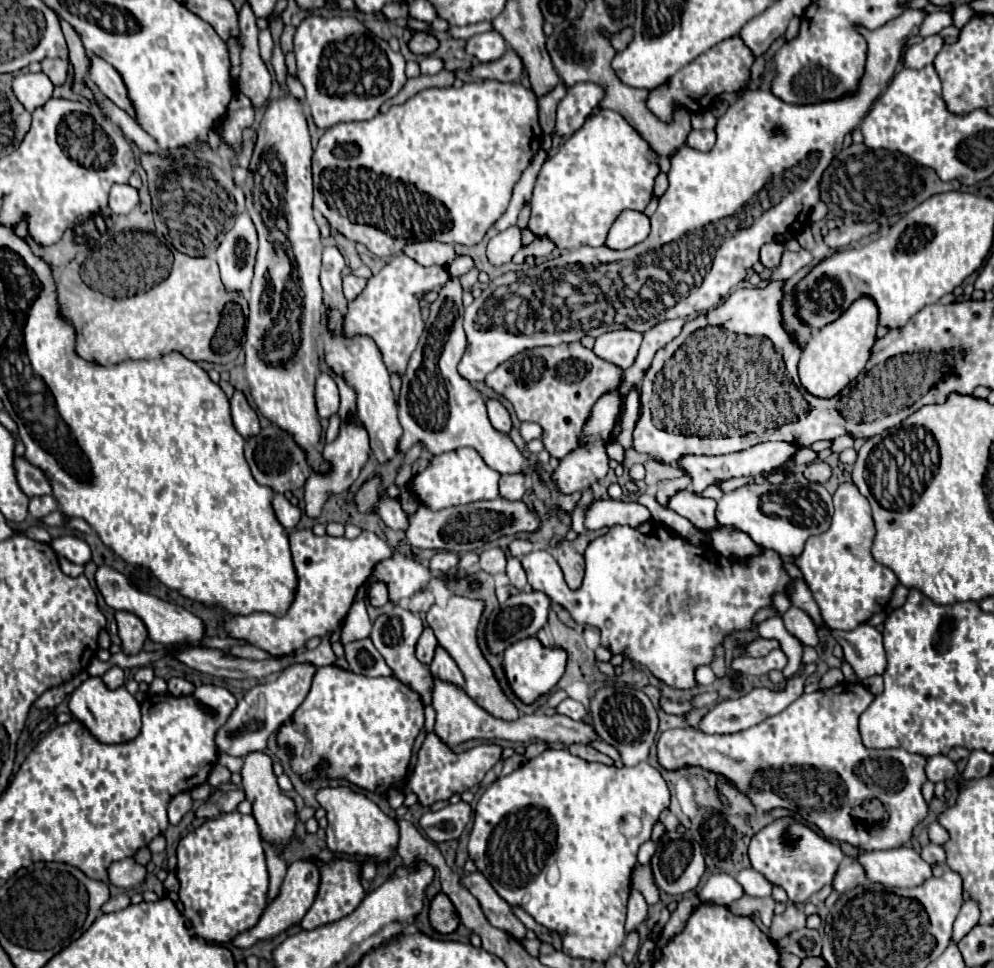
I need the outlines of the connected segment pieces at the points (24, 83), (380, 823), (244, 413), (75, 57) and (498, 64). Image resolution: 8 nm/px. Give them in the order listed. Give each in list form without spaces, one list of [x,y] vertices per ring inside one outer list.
[[[22,73],[14,77],[12,91],[28,111],[34,111],[52,97],[54,85],[44,73]]]
[[[324,787],[316,793],[316,801],[328,813],[328,827],[326,827],[326,845],[332,853],[352,853],[352,855],[366,855],[384,861],[392,857],[398,845],[398,825],[392,817],[388,817],[374,801],[370,801],[364,793],[354,791],[352,787]]]
[[[236,391],[234,397],[230,399],[230,405],[232,405],[232,421],[234,421],[236,431],[238,431],[244,439],[250,439],[250,435],[258,435],[258,431],[260,431],[258,415],[256,415],[256,411],[248,405],[244,393]]]
[[[58,15],[58,19],[60,19],[62,31],[64,31],[68,49],[70,49],[70,63],[74,67],[74,91],[80,93],[80,95],[84,95],[84,97],[88,97],[92,101],[92,93],[90,93],[88,85],[84,85],[84,79],[88,79],[88,53],[82,47],[82,41],[78,39],[78,35],[70,27],[70,23],[66,23],[60,15]]]
[[[508,49],[500,59],[480,63],[472,69],[472,79],[496,79],[496,81],[518,81],[522,73],[522,61],[516,51]]]

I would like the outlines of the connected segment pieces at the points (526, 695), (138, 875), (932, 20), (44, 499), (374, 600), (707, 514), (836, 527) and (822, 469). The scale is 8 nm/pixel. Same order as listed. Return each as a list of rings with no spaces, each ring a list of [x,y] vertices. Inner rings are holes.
[[[538,637],[530,639],[520,639],[518,643],[510,645],[504,651],[504,671],[508,677],[508,683],[512,691],[524,701],[524,703],[534,703],[540,695],[546,695],[552,691],[552,687],[558,683],[566,667],[566,651],[560,647],[544,647]]]
[[[132,857],[112,863],[108,867],[108,879],[116,887],[124,887],[124,889],[134,887],[140,881],[144,881],[144,877],[146,877],[146,869],[142,865],[138,865]]]
[[[928,13],[928,17],[924,19],[922,27],[920,27],[920,35],[928,37],[928,35],[936,35],[940,33],[944,27],[948,27],[952,23],[952,17],[948,13]]]
[[[42,495],[42,497],[32,497],[30,499],[30,515],[40,519],[46,517],[48,513],[58,511],[58,501],[52,495]]]
[[[374,583],[368,589],[368,601],[372,607],[384,607],[388,605],[388,589],[384,583]]]
[[[680,491],[670,499],[670,509],[676,511],[678,515],[686,517],[696,529],[710,533],[720,527],[716,521],[716,501],[714,499],[704,499],[700,495],[694,495],[692,491]]]
[[[842,483],[832,495],[832,503],[834,515],[828,531],[810,537],[802,549],[802,557],[798,555],[794,563],[800,571],[804,569],[804,581],[818,601],[826,625],[830,629],[850,631],[888,605],[898,579],[894,571],[876,563],[870,553],[876,531],[868,499],[860,495],[854,483]]]
[[[814,461],[814,463],[806,465],[806,469],[804,469],[804,477],[814,483],[824,483],[830,479],[830,475],[832,475],[832,469],[824,461]]]

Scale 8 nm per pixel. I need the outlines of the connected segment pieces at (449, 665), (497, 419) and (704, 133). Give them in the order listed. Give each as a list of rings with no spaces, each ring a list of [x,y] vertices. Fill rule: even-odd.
[[[442,647],[436,649],[434,661],[430,663],[430,671],[436,679],[440,679],[444,683],[452,683],[460,689],[464,687],[464,675],[458,671],[458,665],[454,663],[454,659]]]
[[[488,399],[486,407],[488,407],[488,417],[492,425],[502,433],[510,433],[512,421],[510,421],[510,413],[506,411],[506,407],[498,399]]]
[[[692,129],[686,139],[686,145],[692,149],[698,149],[698,151],[710,151],[714,147],[714,143],[716,143],[716,133],[712,129],[702,129],[702,131]]]

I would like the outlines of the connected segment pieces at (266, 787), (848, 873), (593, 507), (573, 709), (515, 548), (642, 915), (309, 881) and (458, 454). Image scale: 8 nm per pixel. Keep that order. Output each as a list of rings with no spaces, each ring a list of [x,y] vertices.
[[[254,751],[244,757],[244,767],[242,767],[240,775],[242,775],[242,789],[246,793],[246,799],[252,803],[252,809],[254,809],[252,815],[258,821],[262,839],[282,851],[294,835],[296,807],[294,807],[294,801],[280,791],[280,787],[276,783],[276,775],[272,771],[272,759],[264,751]]]
[[[850,861],[848,865],[842,865],[834,877],[834,889],[836,891],[848,891],[850,887],[856,887],[860,883],[866,881],[866,873],[862,871],[862,867],[858,867],[858,863]]]
[[[592,501],[586,511],[586,527],[602,529],[614,525],[630,525],[640,527],[652,519],[650,511],[636,501]]]
[[[566,697],[566,699],[556,707],[556,713],[560,713],[560,715],[566,715],[566,717],[570,717],[570,719],[580,721],[580,719],[584,719],[584,717],[586,717],[586,707],[584,707],[580,701],[574,701],[574,699]]]
[[[514,539],[514,541],[510,543],[508,551],[510,551],[510,555],[512,555],[512,557],[520,559],[520,557],[524,557],[526,553],[530,553],[530,551],[532,551],[532,543],[530,543],[530,541],[526,541],[526,539]]]
[[[632,889],[627,903],[625,931],[628,932],[628,926],[633,926],[634,920],[646,919],[647,911],[647,903],[642,894],[637,890]]]
[[[302,859],[302,861],[298,861],[298,863],[292,863],[292,865],[288,867],[288,875],[286,875],[284,881],[282,881],[282,887],[280,887],[278,897],[272,899],[272,901],[266,905],[260,921],[258,921],[254,927],[248,929],[248,931],[244,931],[244,933],[240,933],[232,943],[234,943],[236,947],[240,947],[240,949],[248,949],[248,947],[256,945],[258,941],[270,941],[270,939],[278,937],[280,933],[284,933],[288,927],[300,923],[302,917],[306,915],[306,911],[310,909],[310,905],[312,905],[314,899],[316,899],[318,883],[320,883],[320,871],[318,871],[318,867],[316,867],[314,863],[310,863],[310,861],[306,861],[306,859]]]
[[[460,447],[442,455],[434,455],[430,459],[430,465],[412,477],[408,483],[414,497],[430,507],[432,511],[440,511],[454,505],[466,505],[472,501],[482,499],[496,499],[498,497],[498,471],[490,469],[484,459],[478,455],[478,451],[472,451],[472,447]]]

